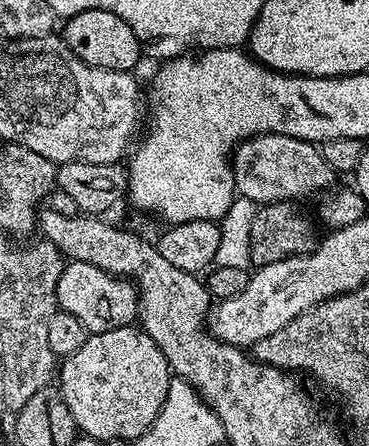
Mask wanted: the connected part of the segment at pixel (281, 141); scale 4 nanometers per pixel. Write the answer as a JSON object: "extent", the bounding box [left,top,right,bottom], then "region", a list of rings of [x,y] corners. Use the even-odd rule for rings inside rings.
{"extent":[231,134,335,206],"region":[[[283,134],[253,136],[245,140],[233,149],[231,163],[238,193],[251,198],[258,206],[280,200],[297,202],[300,196],[316,197],[324,193],[332,185],[329,183],[335,180],[335,173],[331,166],[327,166],[327,162],[323,162],[318,145]]]}

